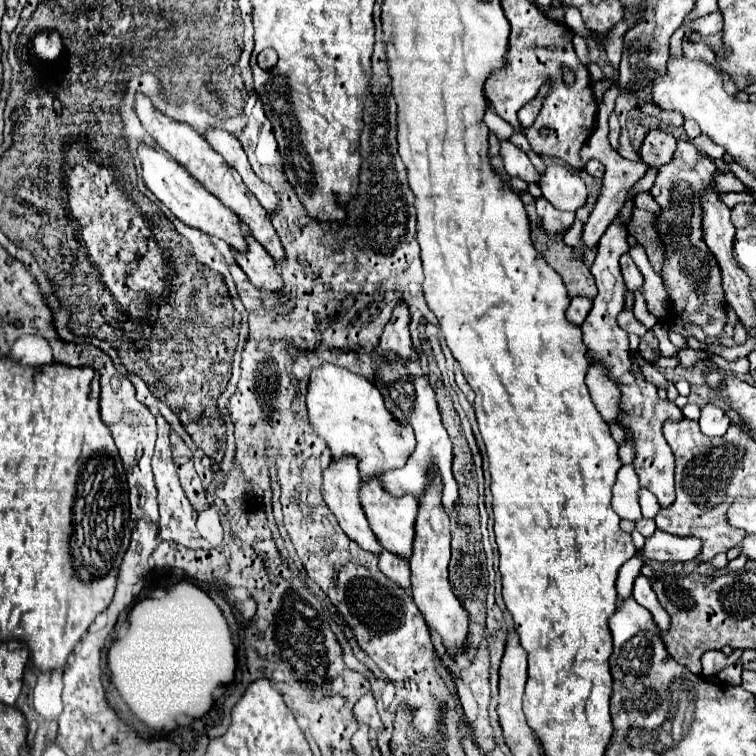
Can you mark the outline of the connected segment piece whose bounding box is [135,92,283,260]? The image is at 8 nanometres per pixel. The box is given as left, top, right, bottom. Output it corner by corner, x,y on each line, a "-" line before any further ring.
137,92
135,94
135,114
137,118
141,120
143,128
153,136
153,140
171,156
175,158
181,166
185,166
207,190
211,190
227,208
231,208
251,230
251,234
255,236
255,240
259,240
259,244
263,244
263,248
275,258
275,260
283,260
283,246
275,234
275,228
271,226
271,220
269,220
269,214
263,212
261,204
255,200
255,196
251,196
251,192
245,188
243,180
239,180
239,174
225,164
223,156
217,154
209,142
199,134
195,132
189,124
185,122
177,122
169,116
165,116
163,112
159,112
151,100
143,94
143,92

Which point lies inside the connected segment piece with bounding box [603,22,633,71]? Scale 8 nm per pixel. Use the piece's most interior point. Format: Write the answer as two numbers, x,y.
613,45

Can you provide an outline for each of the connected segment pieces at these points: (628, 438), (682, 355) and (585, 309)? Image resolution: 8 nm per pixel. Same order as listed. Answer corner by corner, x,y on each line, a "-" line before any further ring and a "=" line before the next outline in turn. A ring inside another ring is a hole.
623,428
625,432
625,440
619,444
619,460
623,464
631,464
635,460
635,444
633,444
633,436
627,428
=
685,348
685,350
679,350
679,352
677,352
677,360
679,360
679,366
681,366
681,368
689,368
689,366
693,366
693,364
699,360
708,360
712,354
712,351
=
585,296
573,298
573,300
571,300
571,306
569,306
567,312
565,312
567,320
573,322
573,324
577,324
577,326
581,326
583,320
587,318
589,310
591,310
591,304
593,304
593,302
591,302
589,298
585,298

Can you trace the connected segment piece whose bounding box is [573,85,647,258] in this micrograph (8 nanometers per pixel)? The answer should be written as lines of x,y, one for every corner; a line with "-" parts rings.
617,85
611,86
605,92
603,100
598,106
597,130
593,132
593,136
589,138
589,142
587,142
585,148
581,150
581,156
583,156
585,164
583,170
585,170
587,160
597,158
597,160
605,166
605,176
603,176
603,192
599,194
597,204
595,204
593,212
591,212
589,220
587,220
585,226
583,226
583,234
581,234
581,244
583,244
583,246
575,246
575,248
573,248
573,256
575,256
575,258
583,258
587,252
591,252
591,250
597,246
597,242
599,242
599,238
603,236
603,232
607,230
609,222
619,214
619,208
623,208
629,190
631,190
631,188
643,178
643,174
647,172
647,164
643,164
643,160
627,160
627,158
623,158
621,154
617,154
617,150
613,150
611,144
607,142
609,133
608,119
614,110
615,101
619,94
620,90

